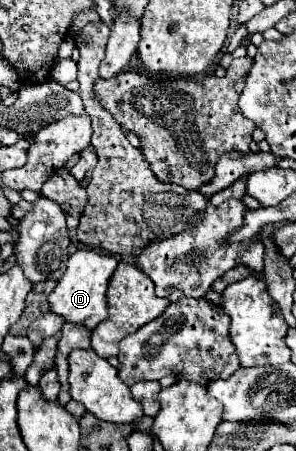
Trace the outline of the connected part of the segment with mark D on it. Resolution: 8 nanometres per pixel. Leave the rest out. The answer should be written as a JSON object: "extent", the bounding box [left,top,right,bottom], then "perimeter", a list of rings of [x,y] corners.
{"extent":[50,248,118,328],"perimeter":[[[80,248],[68,258],[68,268],[64,276],[58,280],[54,292],[50,294],[50,310],[64,316],[66,322],[86,324],[88,328],[96,328],[102,320],[108,318],[108,302],[106,288],[118,266],[118,260],[110,254],[104,254],[96,248]]]}

